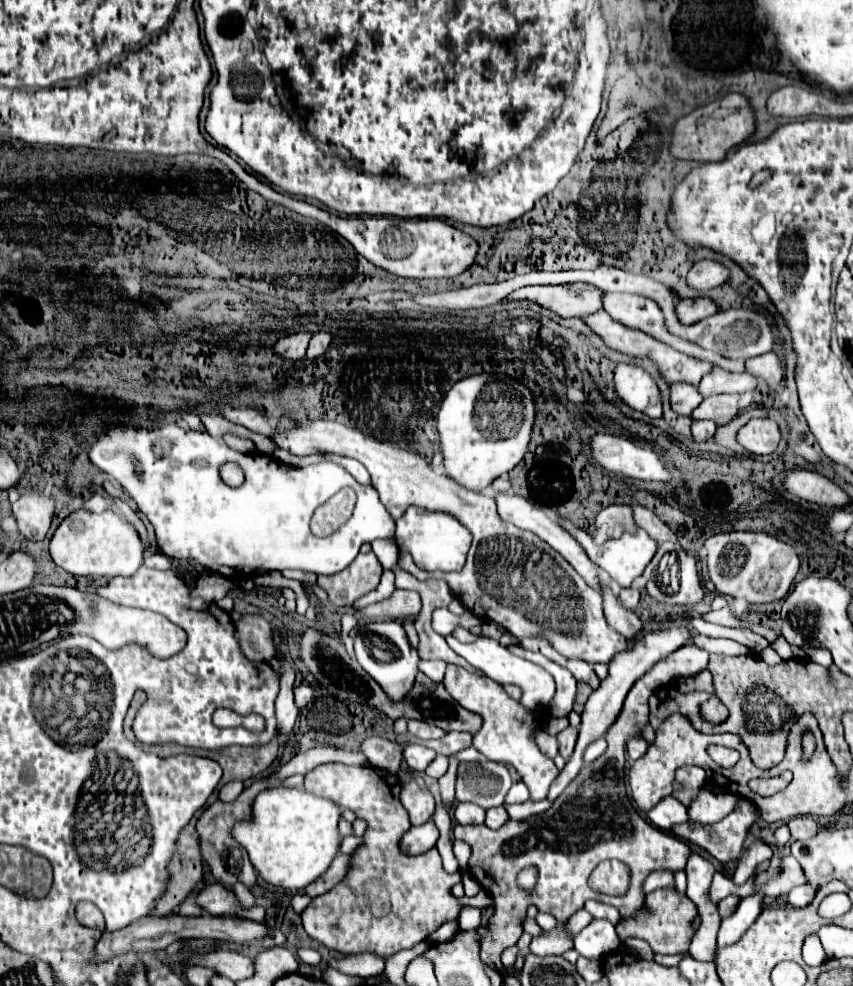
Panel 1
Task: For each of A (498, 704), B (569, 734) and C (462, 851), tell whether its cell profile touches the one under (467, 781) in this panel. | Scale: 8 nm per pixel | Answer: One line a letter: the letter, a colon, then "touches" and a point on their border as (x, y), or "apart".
A: touches (492, 760)
B: apart
C: apart

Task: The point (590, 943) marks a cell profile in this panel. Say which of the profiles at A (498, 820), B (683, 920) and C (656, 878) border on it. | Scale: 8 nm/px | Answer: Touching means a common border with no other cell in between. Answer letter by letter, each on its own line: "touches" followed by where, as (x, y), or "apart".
A: apart
B: touches (617, 934)
C: apart

